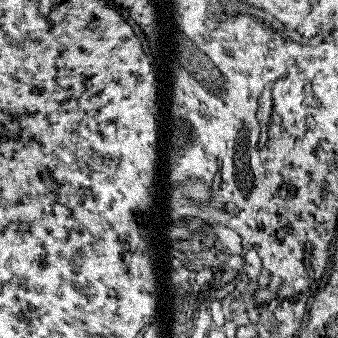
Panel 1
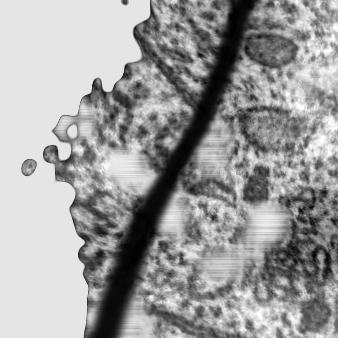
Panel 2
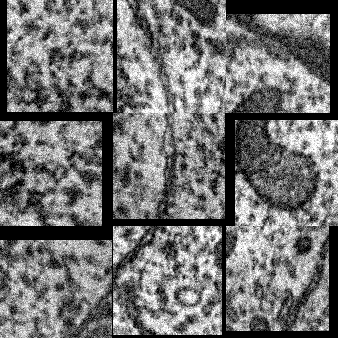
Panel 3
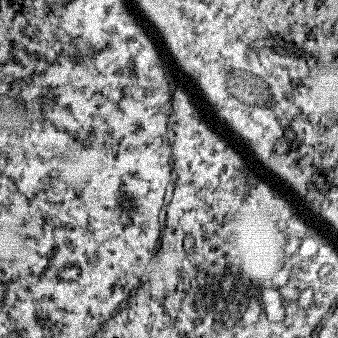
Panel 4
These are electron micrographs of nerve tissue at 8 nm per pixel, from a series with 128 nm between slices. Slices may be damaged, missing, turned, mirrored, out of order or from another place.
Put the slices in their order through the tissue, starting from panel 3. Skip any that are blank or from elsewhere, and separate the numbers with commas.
3, 2, 4, 1

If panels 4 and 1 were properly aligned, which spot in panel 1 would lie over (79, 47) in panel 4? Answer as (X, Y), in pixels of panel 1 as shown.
(75, 72)

